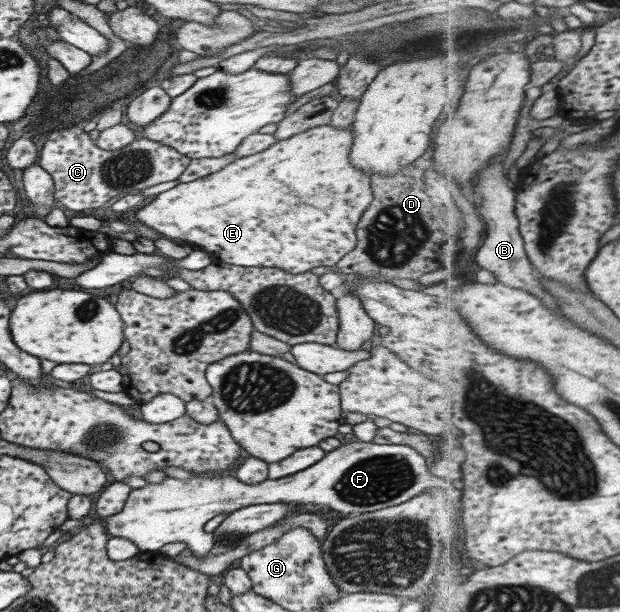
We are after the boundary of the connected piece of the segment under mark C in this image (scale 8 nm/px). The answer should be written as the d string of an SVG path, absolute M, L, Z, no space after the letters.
M77 126L53 131L47 137L47 141L41 149L38 163L54 181L54 199L57 206L73 211L82 211L83 213L87 213L91 208L101 209L111 199L115 199L117 202L119 197L123 198L129 194L135 194L136 191L141 192L145 188L157 185L157 183L178 179L192 161L175 149L157 144L146 138L137 139L123 150L116 151L104 151L95 144L90 136Z

